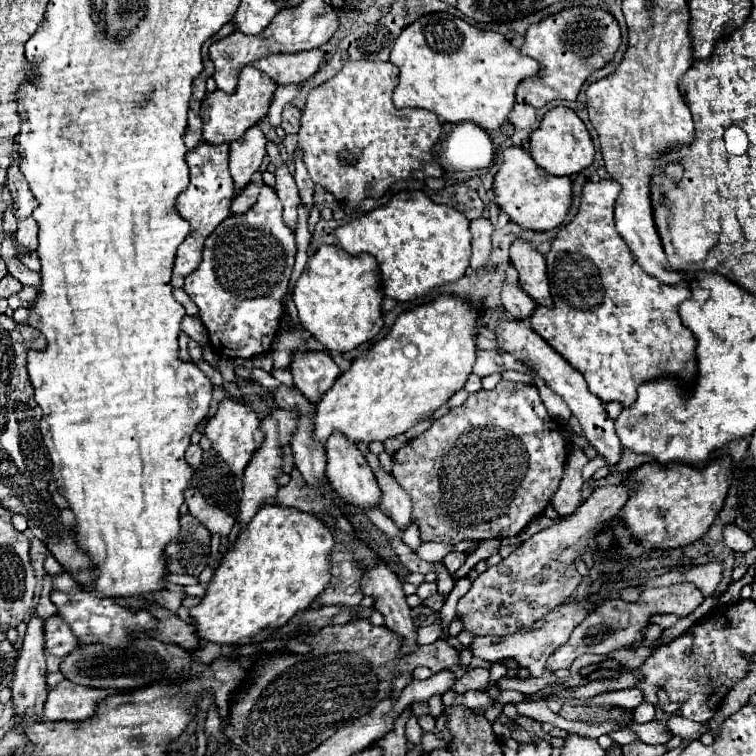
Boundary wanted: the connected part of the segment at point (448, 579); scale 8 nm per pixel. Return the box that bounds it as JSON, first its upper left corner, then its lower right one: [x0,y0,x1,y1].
[434,563,454,595]

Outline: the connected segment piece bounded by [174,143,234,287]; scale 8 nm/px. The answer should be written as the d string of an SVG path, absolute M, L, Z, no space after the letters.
M200 143L196 149L190 149L186 153L186 163L190 167L190 185L184 193L180 193L176 207L178 213L190 221L190 235L184 239L184 243L178 247L176 261L174 261L174 287L182 287L184 277L192 273L200 261L202 261L202 247L204 239L220 225L230 215L230 205L234 199L234 179L230 179L228 171L228 155L230 155L230 145L210 145L210 143Z

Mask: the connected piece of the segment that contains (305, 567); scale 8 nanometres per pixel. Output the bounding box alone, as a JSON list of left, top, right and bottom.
[190,505,332,645]

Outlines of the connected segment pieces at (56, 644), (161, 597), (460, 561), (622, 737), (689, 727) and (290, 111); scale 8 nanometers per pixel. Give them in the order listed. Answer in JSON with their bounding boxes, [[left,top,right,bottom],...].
[[44,615,78,657],[154,591,186,613],[444,551,466,573],[609,725,638,746],[668,715,704,741],[282,105,300,133]]

